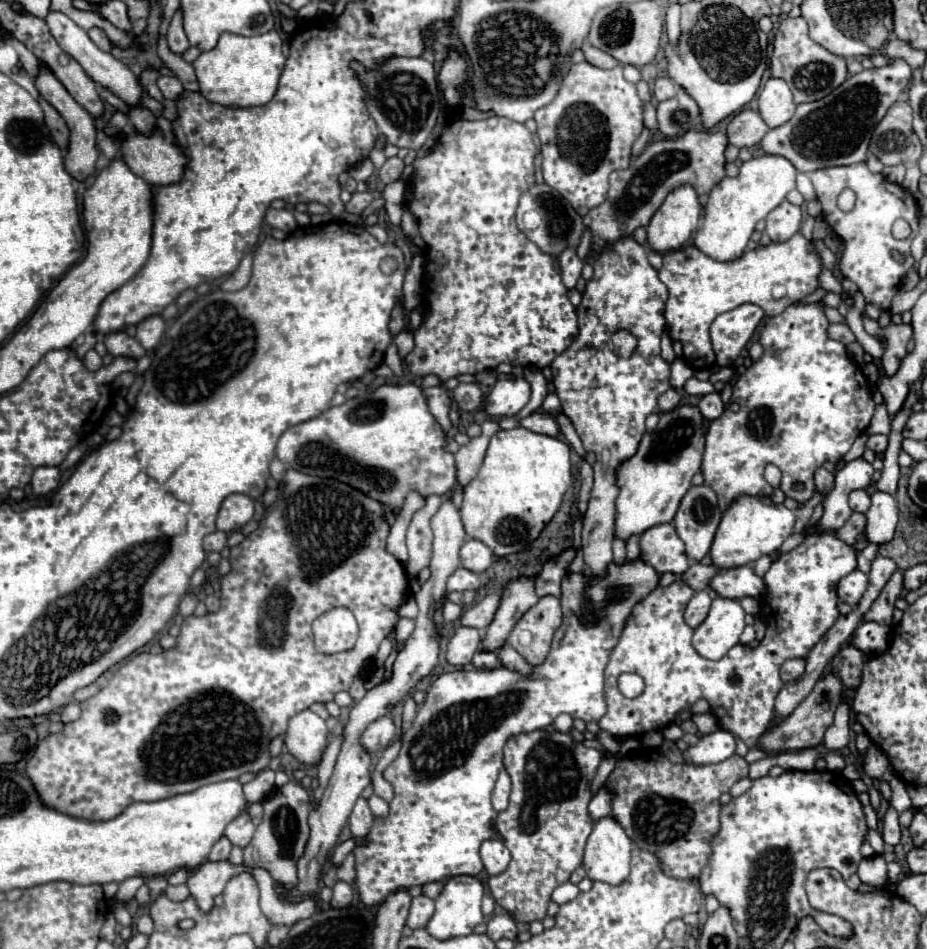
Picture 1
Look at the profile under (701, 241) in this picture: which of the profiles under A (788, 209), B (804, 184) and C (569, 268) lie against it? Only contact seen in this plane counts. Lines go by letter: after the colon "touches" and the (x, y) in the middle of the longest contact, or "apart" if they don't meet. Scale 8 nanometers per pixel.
A: touches (773, 209)
B: touches (795, 180)
C: apart

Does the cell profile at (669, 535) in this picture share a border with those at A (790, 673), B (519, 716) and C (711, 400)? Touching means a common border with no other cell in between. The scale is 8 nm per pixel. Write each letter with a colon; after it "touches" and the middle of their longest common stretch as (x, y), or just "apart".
A: apart
B: touches (650, 566)
C: apart

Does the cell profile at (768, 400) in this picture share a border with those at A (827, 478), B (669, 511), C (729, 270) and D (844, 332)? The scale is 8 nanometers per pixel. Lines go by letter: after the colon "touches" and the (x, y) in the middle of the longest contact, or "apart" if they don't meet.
A: touches (813, 478)
B: touches (704, 445)
C: touches (783, 310)
D: touches (833, 339)

